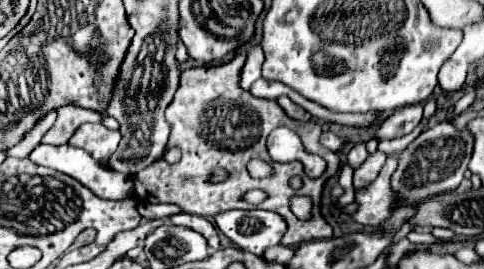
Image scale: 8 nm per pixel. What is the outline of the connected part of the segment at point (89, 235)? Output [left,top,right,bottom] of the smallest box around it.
[66,228,97,252]

